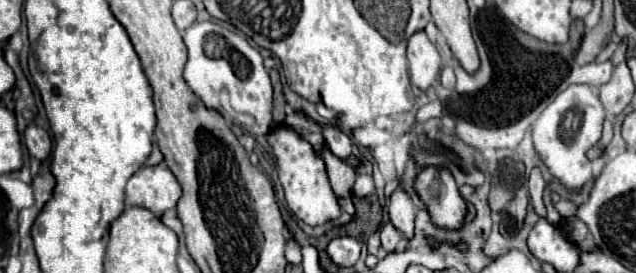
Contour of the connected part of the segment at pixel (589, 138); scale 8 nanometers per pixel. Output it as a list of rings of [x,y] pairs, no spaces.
[[[569,85],[563,93],[557,95],[557,99],[539,115],[539,119],[531,127],[537,157],[545,163],[547,171],[571,193],[579,193],[583,189],[583,185],[593,181],[593,171],[591,171],[591,161],[587,159],[587,151],[593,145],[597,145],[597,141],[601,139],[603,121],[605,121],[605,109],[599,101],[597,89],[589,87],[589,85]]]

